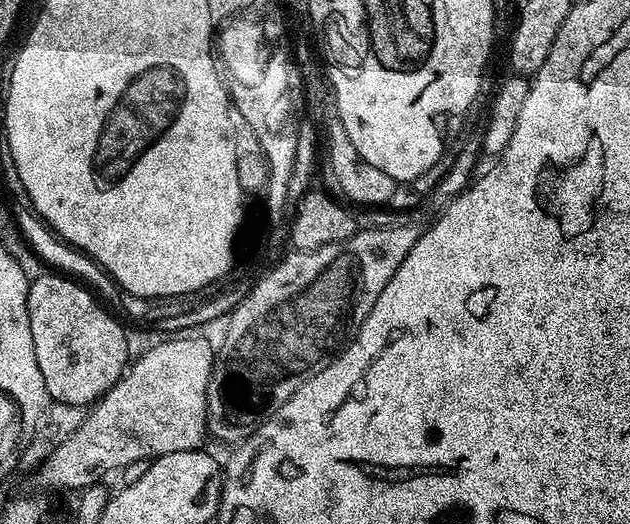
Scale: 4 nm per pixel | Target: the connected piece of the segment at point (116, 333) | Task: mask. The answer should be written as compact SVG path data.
M51 275L37 280L35 277L28 285L28 321L30 338L34 338L34 358L38 358L42 382L46 382L46 390L55 403L91 406L114 387L128 367L128 336L123 326L107 312L108 308L83 283L67 275Z

